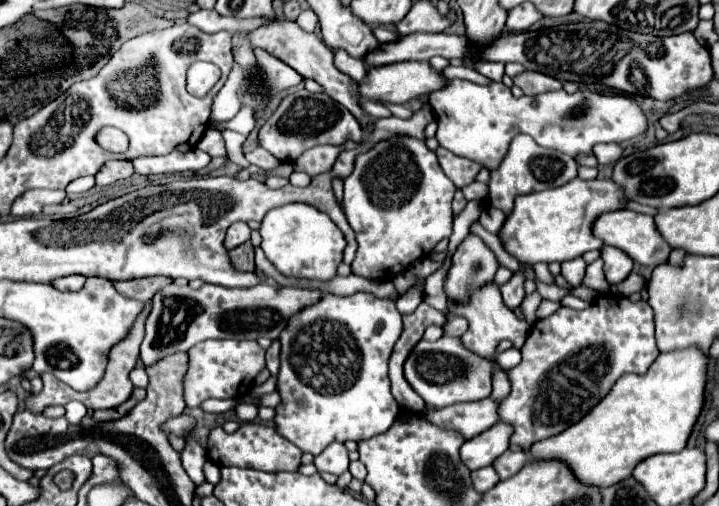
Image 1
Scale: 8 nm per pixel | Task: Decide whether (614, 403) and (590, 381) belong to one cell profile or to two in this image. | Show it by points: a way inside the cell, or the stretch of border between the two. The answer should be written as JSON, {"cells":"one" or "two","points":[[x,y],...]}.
{"cells":"two","points":[[577,423],[584,419],[598,403],[601,403],[601,400],[608,396],[608,393],[612,391],[612,387],[622,375],[626,373],[641,374]]}

